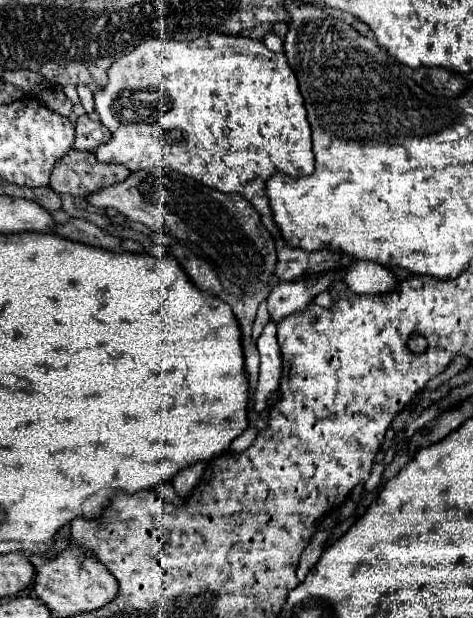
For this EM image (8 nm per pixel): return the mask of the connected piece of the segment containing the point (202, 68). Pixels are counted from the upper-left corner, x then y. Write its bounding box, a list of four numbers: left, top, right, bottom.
[95,33,341,281]

